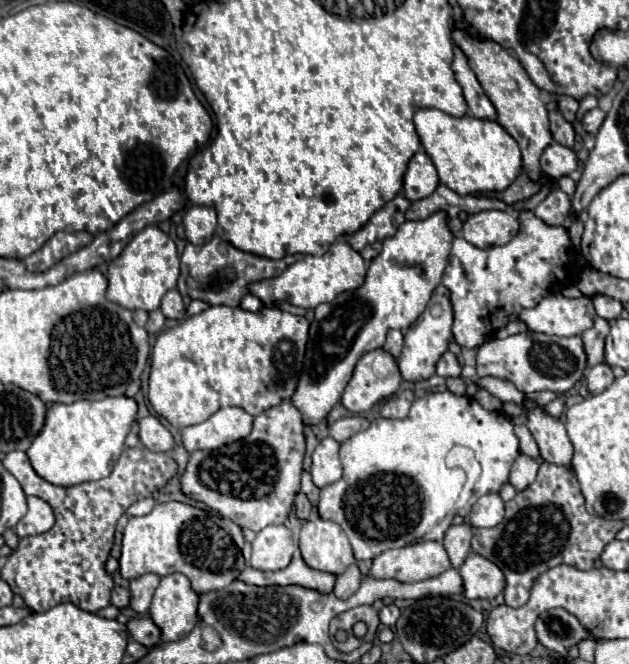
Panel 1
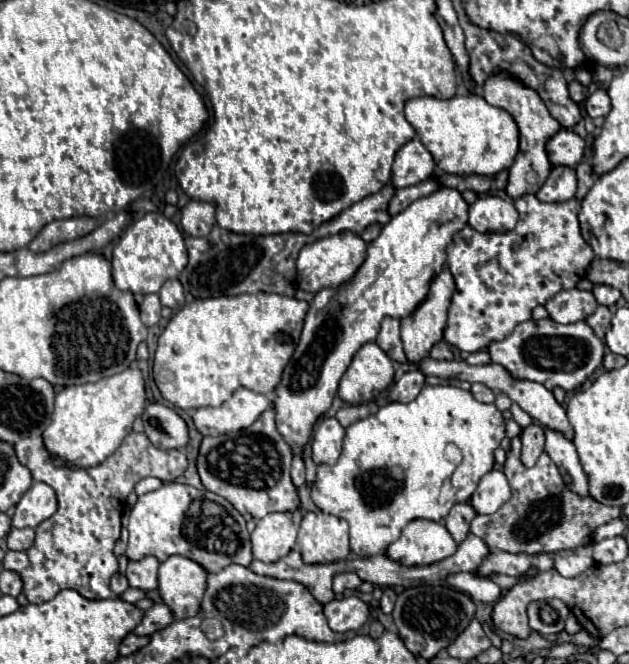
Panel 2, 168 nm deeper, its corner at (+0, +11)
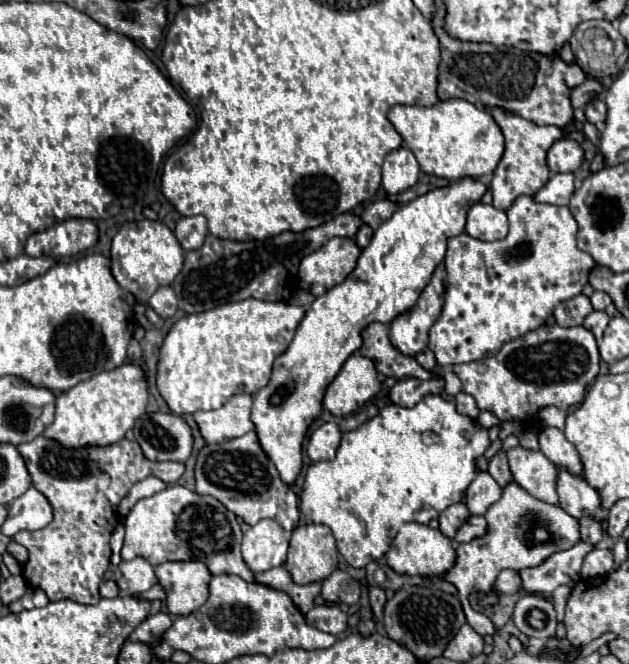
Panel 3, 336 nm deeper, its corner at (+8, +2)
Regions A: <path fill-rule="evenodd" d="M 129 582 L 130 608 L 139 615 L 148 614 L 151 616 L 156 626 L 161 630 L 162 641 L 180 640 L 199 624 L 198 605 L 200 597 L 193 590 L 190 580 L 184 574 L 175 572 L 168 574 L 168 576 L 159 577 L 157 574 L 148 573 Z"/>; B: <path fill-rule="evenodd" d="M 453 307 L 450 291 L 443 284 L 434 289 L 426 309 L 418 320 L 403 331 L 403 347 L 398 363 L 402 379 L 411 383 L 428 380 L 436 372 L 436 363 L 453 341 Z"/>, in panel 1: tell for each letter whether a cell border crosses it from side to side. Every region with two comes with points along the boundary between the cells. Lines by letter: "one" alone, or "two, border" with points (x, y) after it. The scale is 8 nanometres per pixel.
A: two, border (161, 577), (152, 594), (148, 613)
B: one

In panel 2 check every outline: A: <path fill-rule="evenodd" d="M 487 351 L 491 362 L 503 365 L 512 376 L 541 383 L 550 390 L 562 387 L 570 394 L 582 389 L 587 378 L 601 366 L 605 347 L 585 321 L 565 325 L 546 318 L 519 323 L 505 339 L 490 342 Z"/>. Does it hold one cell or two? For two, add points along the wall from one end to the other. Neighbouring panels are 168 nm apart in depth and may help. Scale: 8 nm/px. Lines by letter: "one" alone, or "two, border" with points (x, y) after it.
A: one

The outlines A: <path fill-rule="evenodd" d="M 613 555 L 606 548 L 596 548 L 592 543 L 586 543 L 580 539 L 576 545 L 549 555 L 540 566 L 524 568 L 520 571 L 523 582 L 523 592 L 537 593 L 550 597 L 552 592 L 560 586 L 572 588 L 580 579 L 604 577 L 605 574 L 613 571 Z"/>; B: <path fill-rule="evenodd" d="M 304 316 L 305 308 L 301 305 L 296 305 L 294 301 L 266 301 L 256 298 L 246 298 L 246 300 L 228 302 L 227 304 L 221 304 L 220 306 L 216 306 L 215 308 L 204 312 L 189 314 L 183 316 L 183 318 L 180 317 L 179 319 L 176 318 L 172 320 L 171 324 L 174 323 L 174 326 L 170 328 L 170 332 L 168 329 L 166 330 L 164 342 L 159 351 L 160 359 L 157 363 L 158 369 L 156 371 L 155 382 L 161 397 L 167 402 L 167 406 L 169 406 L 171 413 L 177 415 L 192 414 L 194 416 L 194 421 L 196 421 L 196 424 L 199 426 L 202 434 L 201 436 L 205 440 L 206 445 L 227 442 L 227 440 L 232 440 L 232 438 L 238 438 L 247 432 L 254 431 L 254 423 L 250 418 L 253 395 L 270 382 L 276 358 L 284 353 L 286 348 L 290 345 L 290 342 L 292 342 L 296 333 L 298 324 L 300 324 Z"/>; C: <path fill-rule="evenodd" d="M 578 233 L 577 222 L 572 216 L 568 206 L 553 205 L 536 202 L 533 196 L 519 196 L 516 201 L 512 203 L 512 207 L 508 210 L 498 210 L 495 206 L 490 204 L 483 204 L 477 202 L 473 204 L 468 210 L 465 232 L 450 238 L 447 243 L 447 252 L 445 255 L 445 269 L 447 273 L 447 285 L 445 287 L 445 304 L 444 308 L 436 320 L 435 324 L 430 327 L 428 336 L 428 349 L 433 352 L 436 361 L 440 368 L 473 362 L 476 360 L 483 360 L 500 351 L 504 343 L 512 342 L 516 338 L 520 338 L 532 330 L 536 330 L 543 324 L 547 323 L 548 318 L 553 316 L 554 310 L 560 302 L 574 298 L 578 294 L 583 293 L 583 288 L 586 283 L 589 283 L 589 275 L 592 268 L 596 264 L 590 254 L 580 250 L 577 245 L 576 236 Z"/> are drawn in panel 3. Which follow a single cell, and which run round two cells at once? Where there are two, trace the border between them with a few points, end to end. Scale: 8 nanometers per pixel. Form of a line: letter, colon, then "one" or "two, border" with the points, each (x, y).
A: two, border (595, 547), (583, 558), (580, 566), (581, 578)
B: two, border (252, 395), (245, 392), (234, 393), (219, 407), (207, 410), (200, 409), (193, 415)
C: two, border (506, 211), (508, 231), (499, 239), (479, 239), (465, 231)

